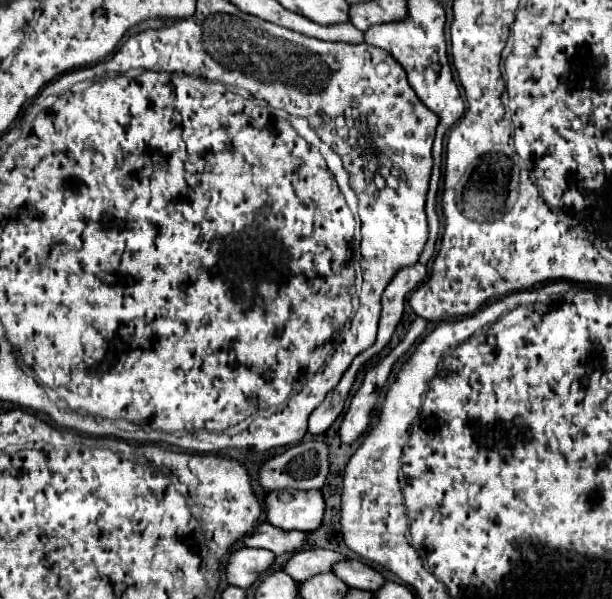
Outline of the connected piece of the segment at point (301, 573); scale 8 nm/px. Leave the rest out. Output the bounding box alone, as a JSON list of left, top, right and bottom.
[284,550,346,582]

